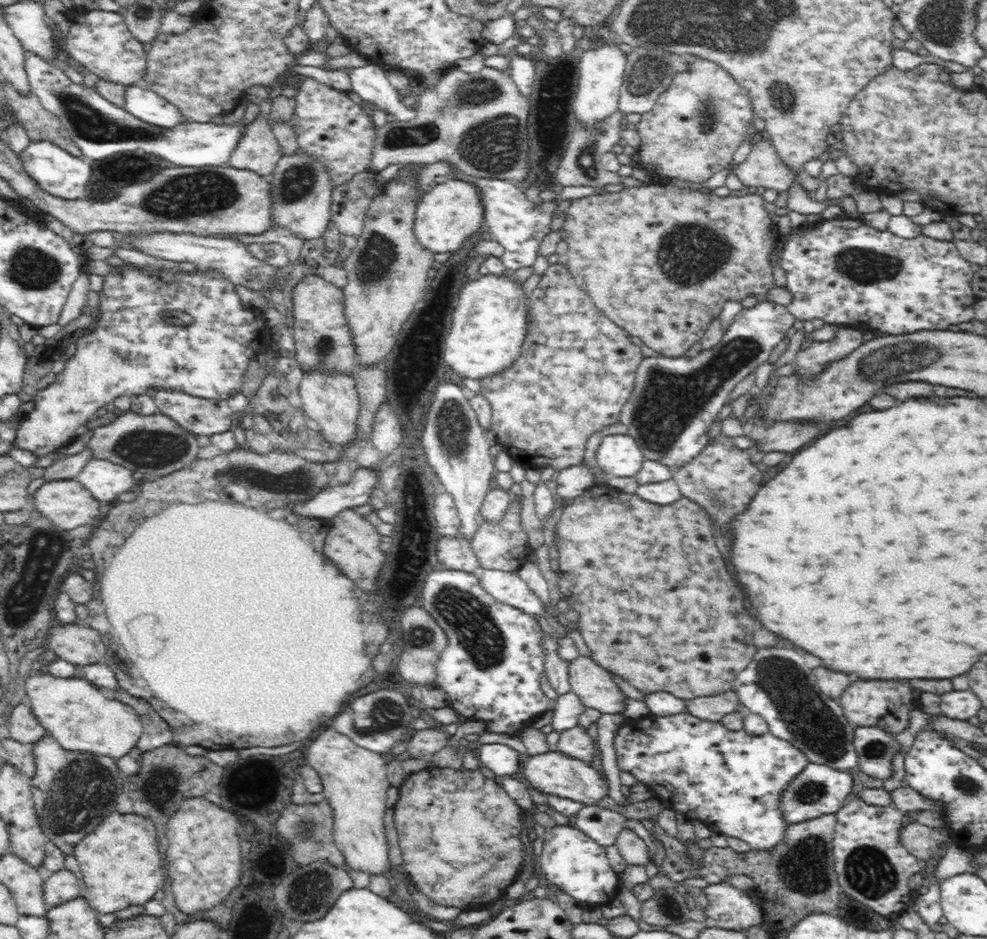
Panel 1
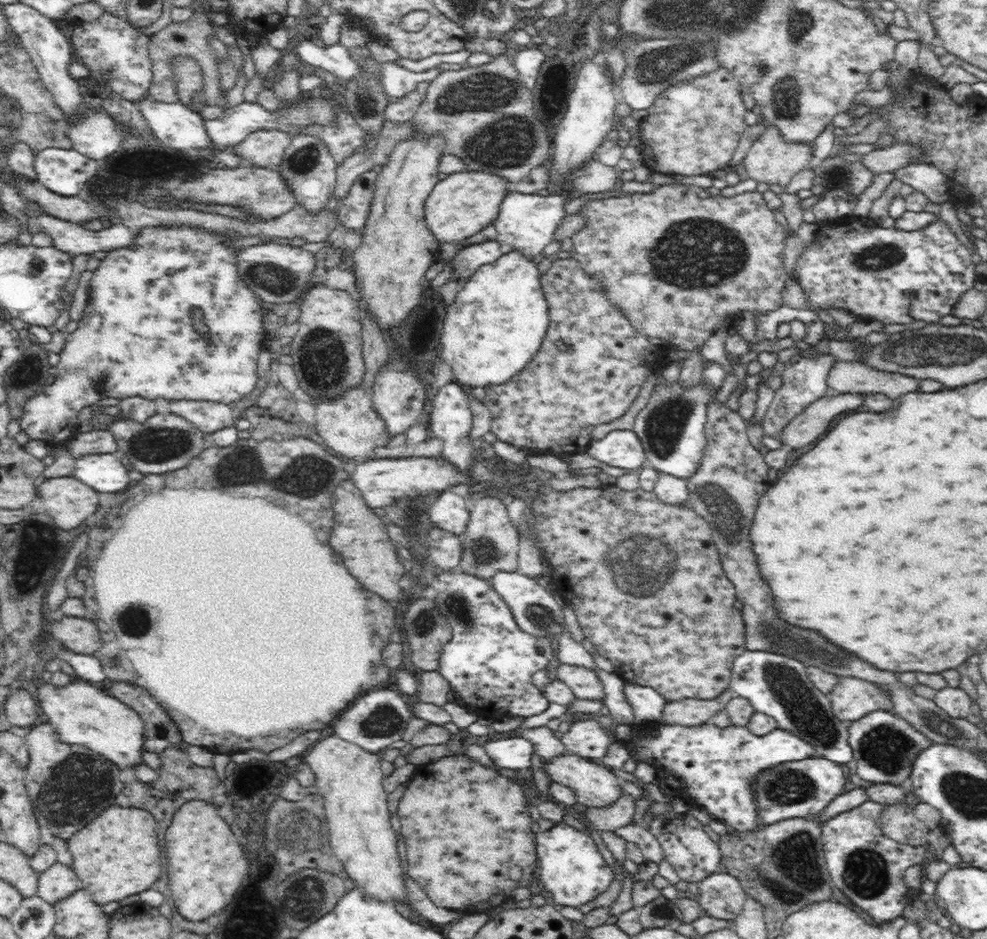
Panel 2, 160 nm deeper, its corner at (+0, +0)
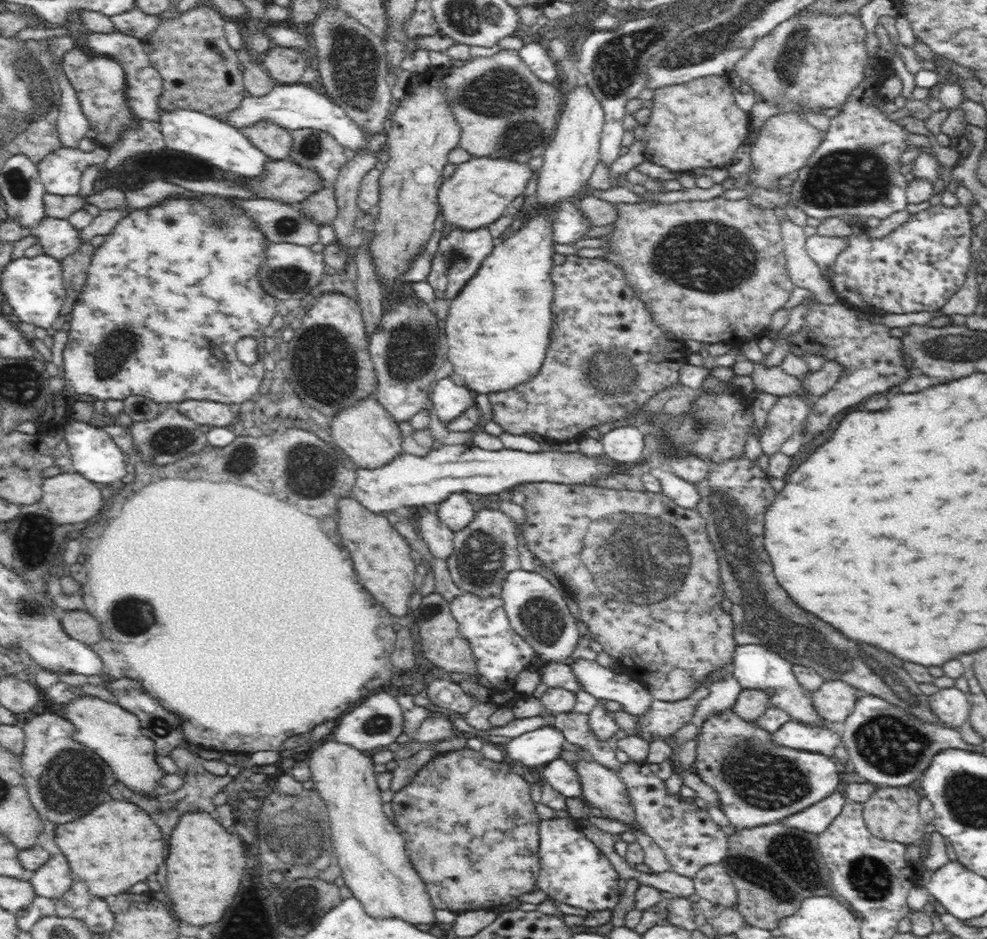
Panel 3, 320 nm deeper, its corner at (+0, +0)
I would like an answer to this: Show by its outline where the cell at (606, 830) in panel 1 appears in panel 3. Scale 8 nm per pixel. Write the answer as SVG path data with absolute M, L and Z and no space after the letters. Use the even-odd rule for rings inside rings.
M629 760L614 768L627 786L628 794L635 806L636 818L643 830L655 844L662 848L666 858L666 866L673 872L693 878L704 866L725 861L729 836L716 823L707 808L686 801L680 793L670 793L665 780L657 777L646 760L634 762Z

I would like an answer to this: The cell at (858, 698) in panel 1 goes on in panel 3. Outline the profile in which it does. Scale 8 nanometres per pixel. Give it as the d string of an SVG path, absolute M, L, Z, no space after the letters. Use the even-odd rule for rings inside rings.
M839 680L824 681L824 684L809 692L818 715L828 722L843 722L854 710L854 702L861 692Z

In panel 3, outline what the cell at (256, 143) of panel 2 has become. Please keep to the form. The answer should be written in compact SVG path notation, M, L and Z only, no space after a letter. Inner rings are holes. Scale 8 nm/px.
M260 122L245 127L243 133L270 160L286 159L291 151L293 143L291 131L280 127L279 124Z

